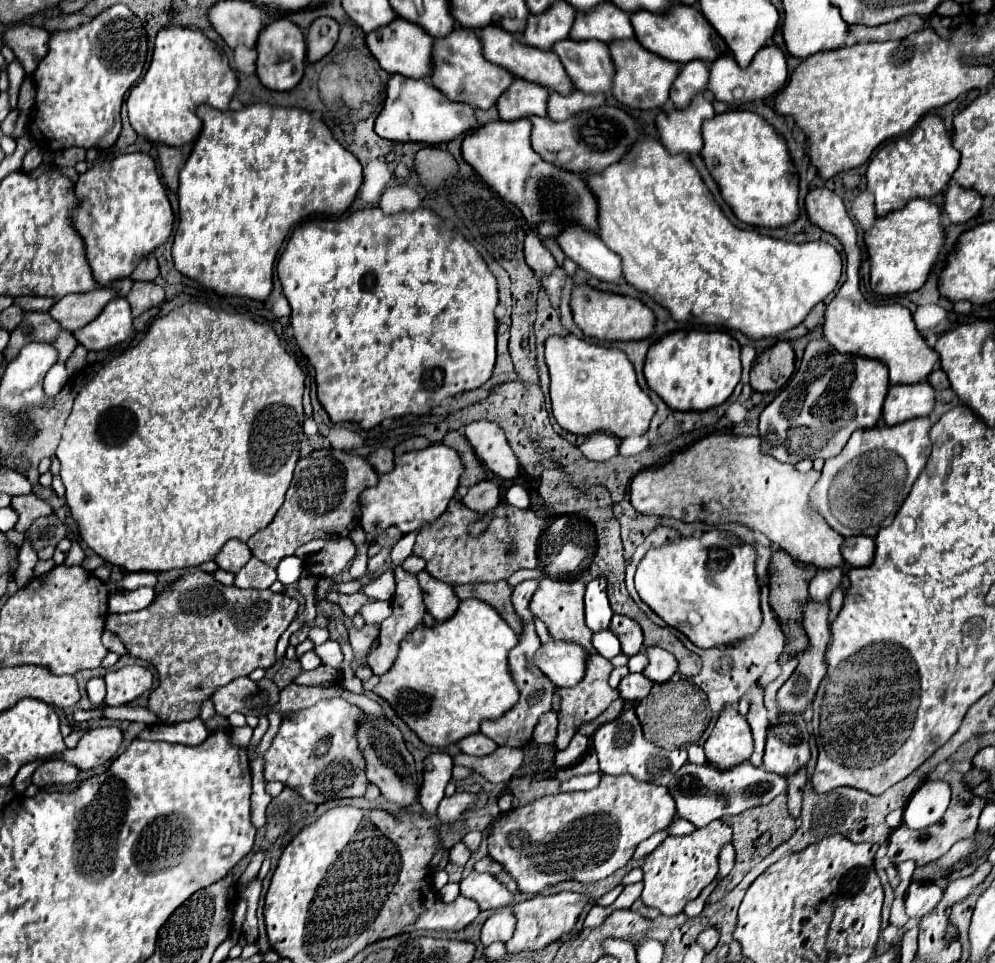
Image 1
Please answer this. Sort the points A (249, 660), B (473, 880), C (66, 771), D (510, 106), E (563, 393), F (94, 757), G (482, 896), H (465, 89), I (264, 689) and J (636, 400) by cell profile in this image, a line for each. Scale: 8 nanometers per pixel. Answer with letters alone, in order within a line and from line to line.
A
B G
C
D
E J
F
H
I

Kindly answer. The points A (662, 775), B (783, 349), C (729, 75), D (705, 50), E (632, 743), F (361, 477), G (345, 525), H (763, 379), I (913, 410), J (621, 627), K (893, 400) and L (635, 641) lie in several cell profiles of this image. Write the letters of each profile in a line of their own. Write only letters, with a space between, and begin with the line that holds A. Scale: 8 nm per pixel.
A E
B H
C
D
F G
I K
J L

